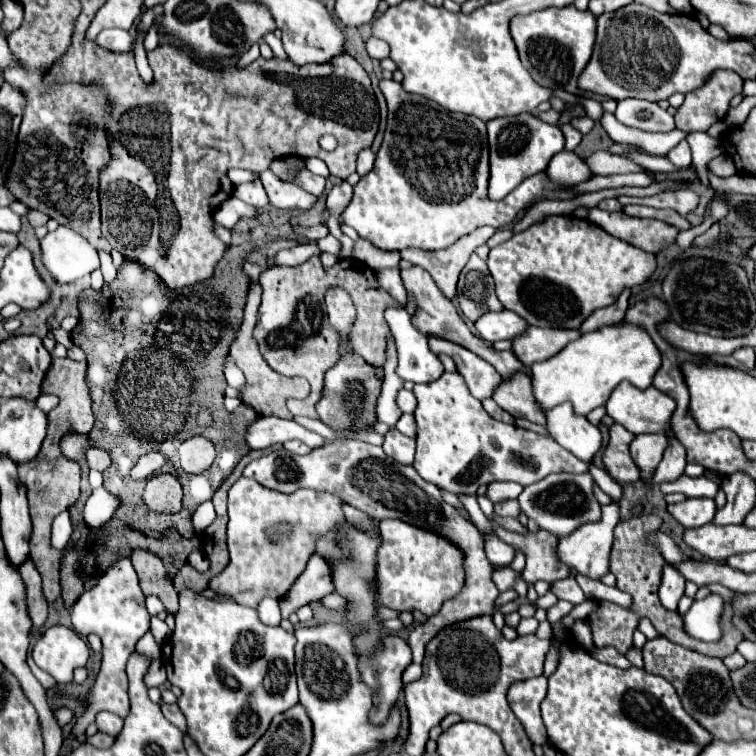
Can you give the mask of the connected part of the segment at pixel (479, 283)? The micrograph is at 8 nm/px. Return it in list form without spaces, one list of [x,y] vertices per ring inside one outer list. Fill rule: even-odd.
[[[476,253],[470,257],[470,261],[460,273],[458,301],[460,301],[462,313],[470,321],[476,321],[486,311],[504,309],[494,293],[494,279],[488,271],[488,265]]]

